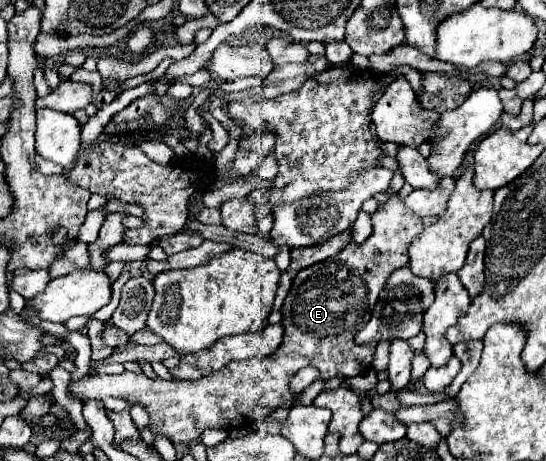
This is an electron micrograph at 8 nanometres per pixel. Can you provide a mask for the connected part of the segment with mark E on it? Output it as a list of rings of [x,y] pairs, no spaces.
[[[398,195],[390,197],[384,205],[378,205],[376,213],[372,215],[372,235],[362,243],[350,243],[346,249],[342,249],[336,257],[330,257],[322,263],[316,263],[308,269],[302,269],[296,273],[292,289],[282,305],[282,325],[284,325],[284,341],[278,347],[276,353],[270,357],[258,357],[258,359],[246,359],[246,361],[234,361],[222,367],[220,371],[214,371],[206,377],[200,377],[196,381],[164,381],[164,379],[150,379],[144,373],[132,373],[124,371],[120,375],[86,375],[80,381],[72,381],[68,385],[68,393],[80,401],[84,399],[106,399],[106,397],[118,397],[126,399],[134,405],[146,407],[150,415],[148,429],[156,435],[166,435],[172,443],[192,443],[198,441],[204,429],[238,429],[252,425],[254,421],[262,421],[272,411],[284,407],[290,409],[296,405],[296,395],[288,389],[290,379],[296,375],[298,369],[310,365],[320,371],[320,377],[324,381],[344,375],[344,377],[356,377],[364,375],[372,367],[372,357],[376,351],[376,345],[356,345],[354,335],[370,321],[372,309],[376,305],[376,299],[380,295],[380,289],[386,285],[386,279],[392,271],[408,265],[408,245],[414,241],[414,237],[424,229],[422,219],[416,217],[416,213],[410,213],[406,205],[402,205],[402,199]]]

